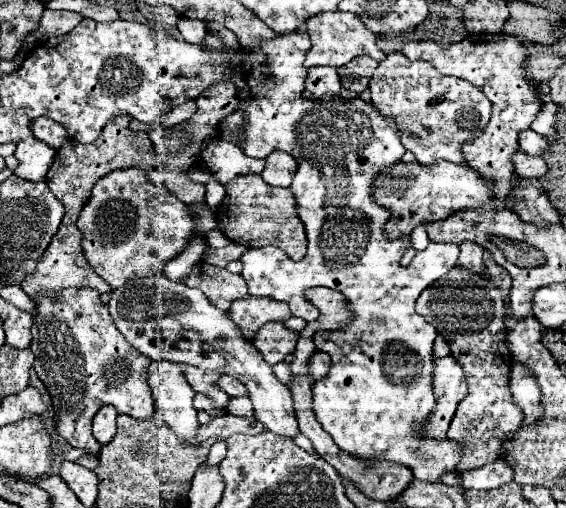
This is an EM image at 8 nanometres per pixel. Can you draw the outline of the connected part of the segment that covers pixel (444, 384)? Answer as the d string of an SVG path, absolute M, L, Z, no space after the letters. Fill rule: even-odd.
M452 356L434 360L432 388L436 394L436 406L428 416L422 436L432 436L434 440L444 440L450 420L456 412L458 402L466 396L466 380L462 368L452 360Z

